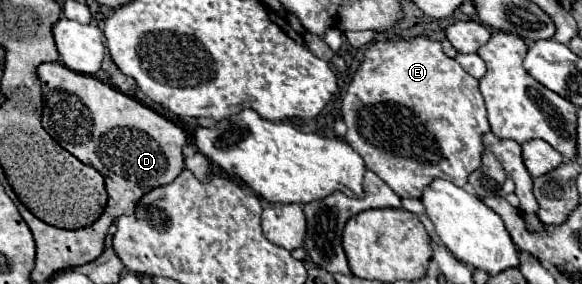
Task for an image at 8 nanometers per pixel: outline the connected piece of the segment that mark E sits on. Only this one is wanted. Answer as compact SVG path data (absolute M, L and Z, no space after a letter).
M425 37L369 45L343 97L343 119L347 123L345 141L363 157L365 167L379 175L399 197L413 199L419 199L423 187L435 177L465 187L467 177L479 167L483 153L481 137L489 131L479 81L465 73L455 59L447 57L439 41Z

